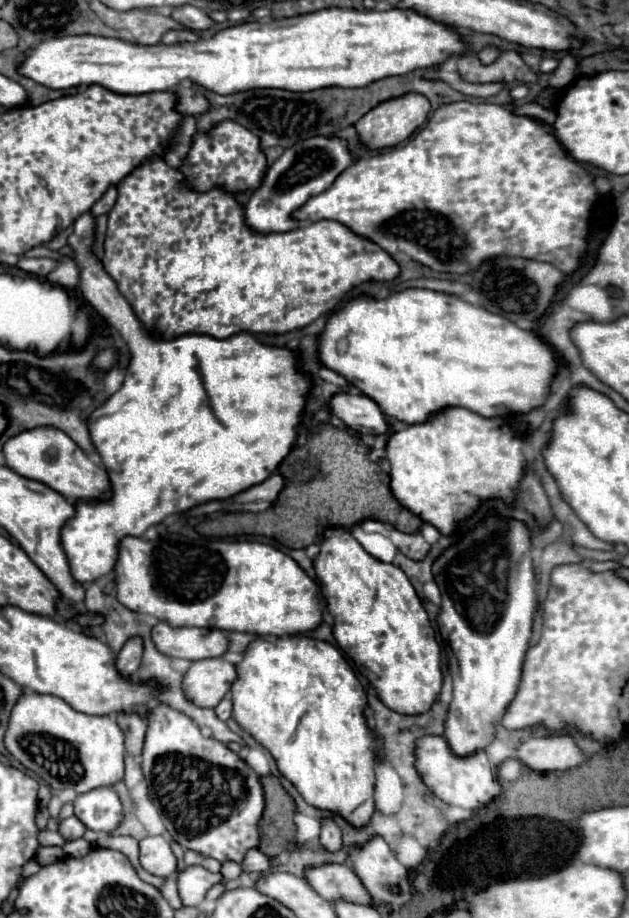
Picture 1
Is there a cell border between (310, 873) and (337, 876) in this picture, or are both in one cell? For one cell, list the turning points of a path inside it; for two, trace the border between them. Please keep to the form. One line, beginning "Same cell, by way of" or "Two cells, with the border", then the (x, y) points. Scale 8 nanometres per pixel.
Same cell, by way of (338, 872)

